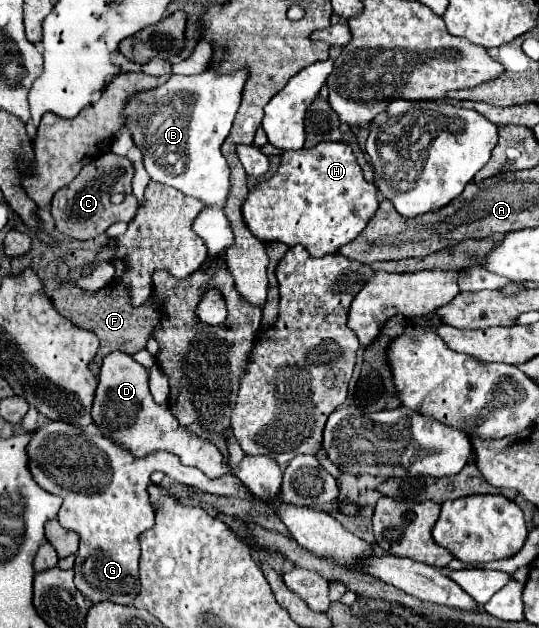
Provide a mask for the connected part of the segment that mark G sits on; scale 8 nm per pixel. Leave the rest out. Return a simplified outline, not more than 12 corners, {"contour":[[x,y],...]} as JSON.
{"contour":[[63,421],[33,431],[35,483],[79,533],[75,587],[131,605],[153,471],[249,499],[175,455],[133,459]]}

